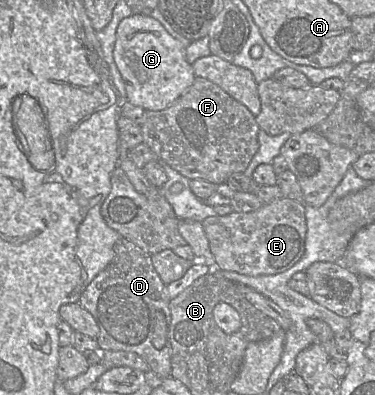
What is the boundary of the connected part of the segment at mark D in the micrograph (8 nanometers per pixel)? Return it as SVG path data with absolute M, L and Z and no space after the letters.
M121 238L114 245L113 259L85 288L81 294L79 303L93 315L99 326L100 331L97 337L97 343L100 349L104 351L123 350L135 352L146 361L158 377L165 379L171 377L171 344L167 336L165 346L162 349L157 349L152 344L152 335L154 315L158 310L163 311L165 314L169 327L171 322L170 300L167 295L166 284L155 270L151 255L126 238Z

